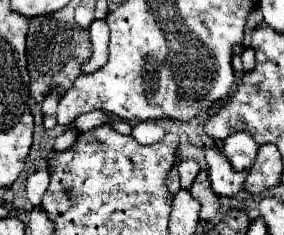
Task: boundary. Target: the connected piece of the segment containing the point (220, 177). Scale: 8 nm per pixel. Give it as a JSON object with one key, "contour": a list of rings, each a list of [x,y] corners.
{"contour":[[[206,149],[206,165],[210,185],[216,195],[232,197],[242,189],[248,171],[234,171],[234,167],[228,163],[226,155],[220,149]]]}

